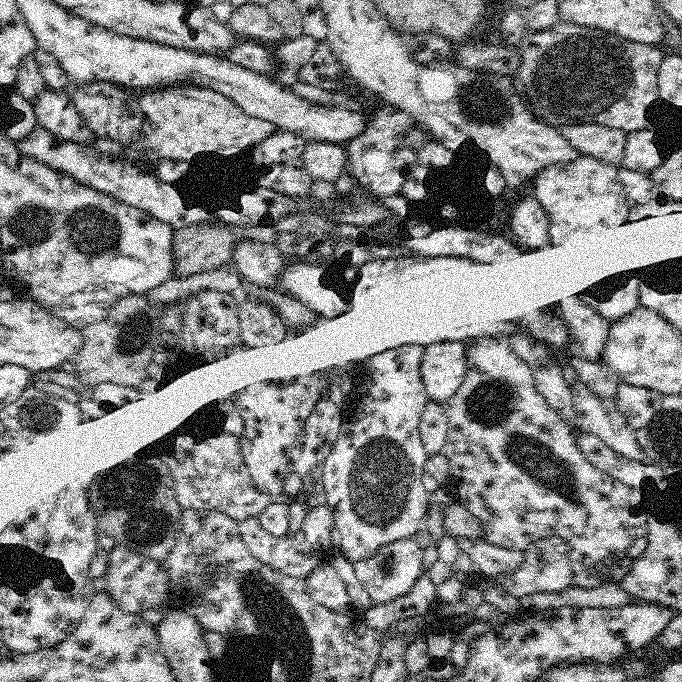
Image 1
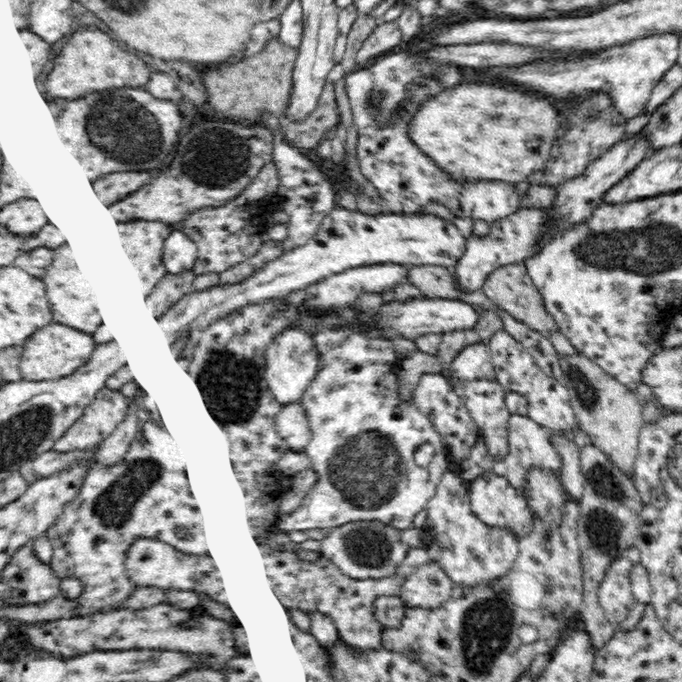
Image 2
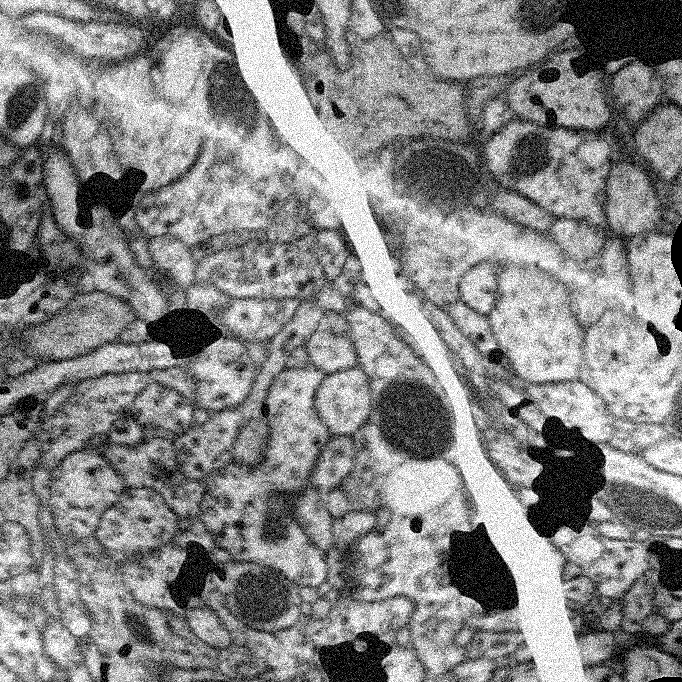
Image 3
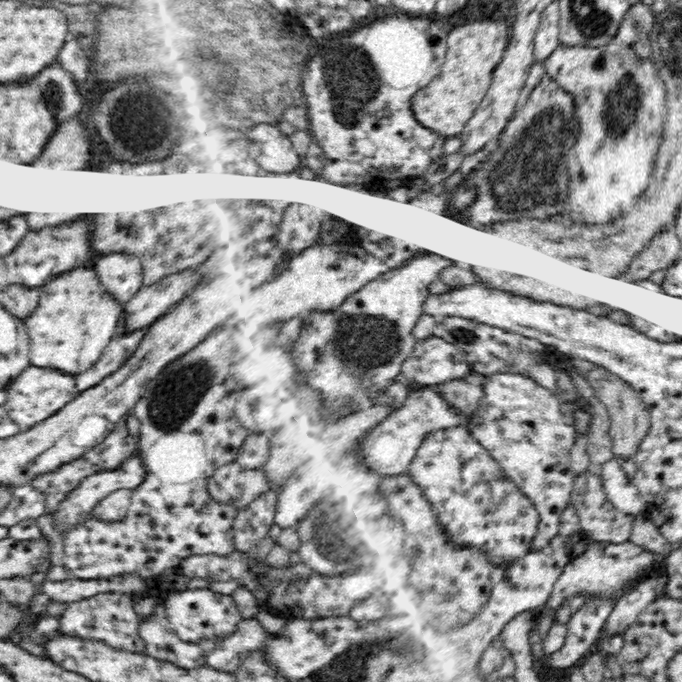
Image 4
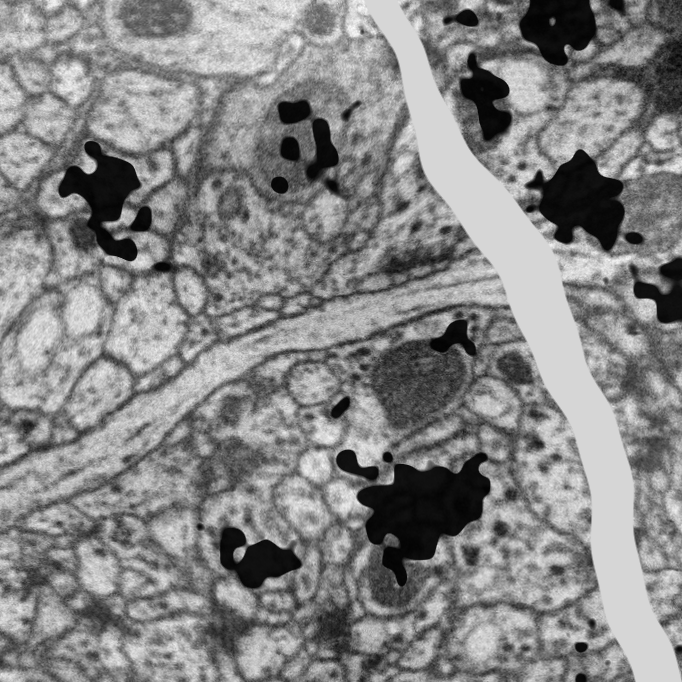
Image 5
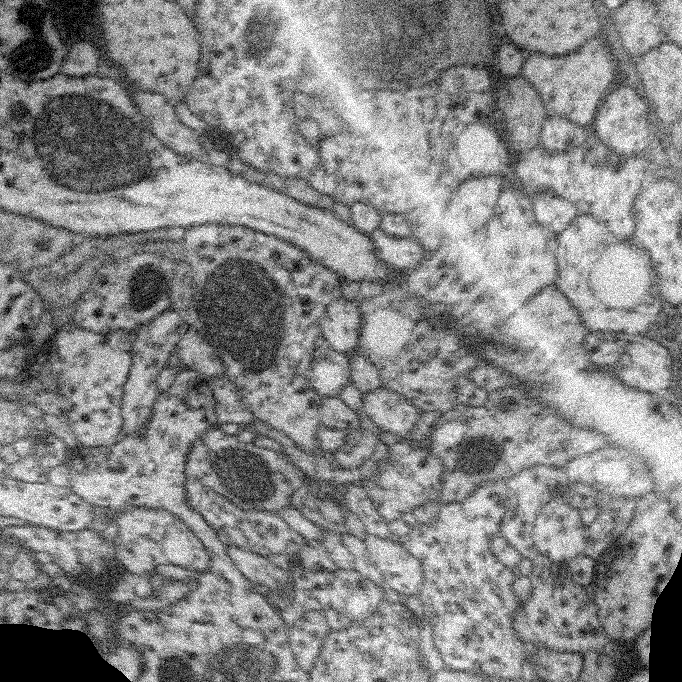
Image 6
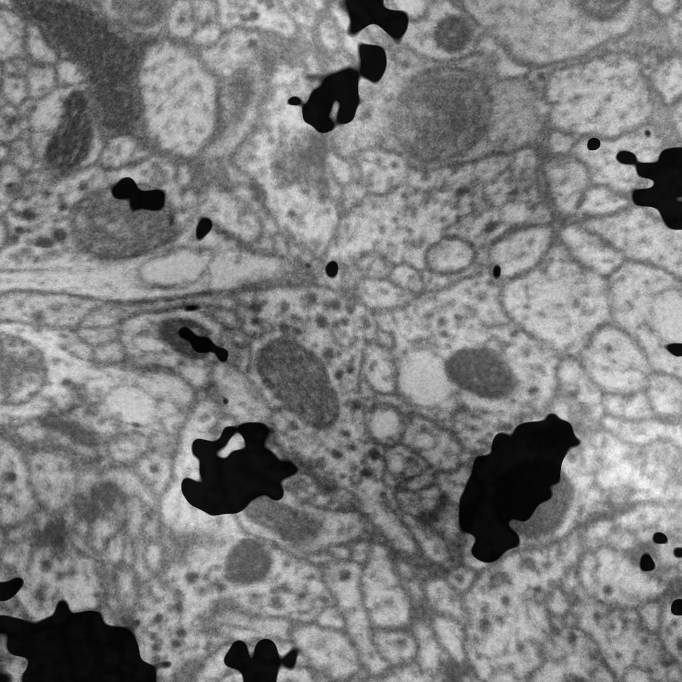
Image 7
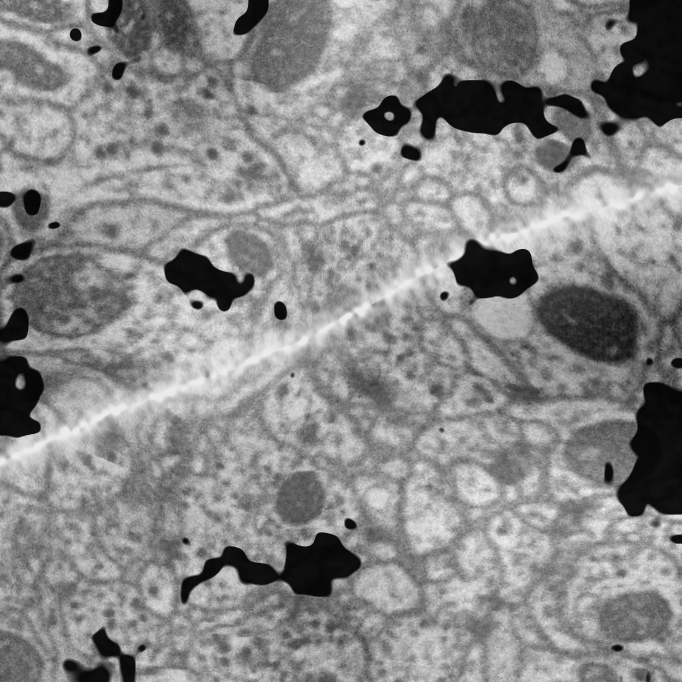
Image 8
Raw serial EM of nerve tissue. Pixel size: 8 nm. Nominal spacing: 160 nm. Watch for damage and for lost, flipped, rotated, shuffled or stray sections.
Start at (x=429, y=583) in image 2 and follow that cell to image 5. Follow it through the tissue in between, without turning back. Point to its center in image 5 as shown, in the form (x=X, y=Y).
(x=420, y=654)

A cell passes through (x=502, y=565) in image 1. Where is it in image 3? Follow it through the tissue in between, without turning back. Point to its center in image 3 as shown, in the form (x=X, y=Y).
(x=249, y=518)

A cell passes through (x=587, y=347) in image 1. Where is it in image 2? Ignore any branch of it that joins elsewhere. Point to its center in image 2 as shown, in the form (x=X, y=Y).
(x=170, y=288)

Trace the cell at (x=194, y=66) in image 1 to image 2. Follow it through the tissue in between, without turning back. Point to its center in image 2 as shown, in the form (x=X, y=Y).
(x=632, y=71)

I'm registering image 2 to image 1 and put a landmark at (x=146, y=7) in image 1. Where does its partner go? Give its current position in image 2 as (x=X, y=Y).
(x=537, y=23)

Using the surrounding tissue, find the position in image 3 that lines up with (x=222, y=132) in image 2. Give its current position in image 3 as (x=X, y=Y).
(x=435, y=152)

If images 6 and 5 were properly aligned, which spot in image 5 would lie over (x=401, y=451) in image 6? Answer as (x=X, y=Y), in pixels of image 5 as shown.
(x=254, y=495)

